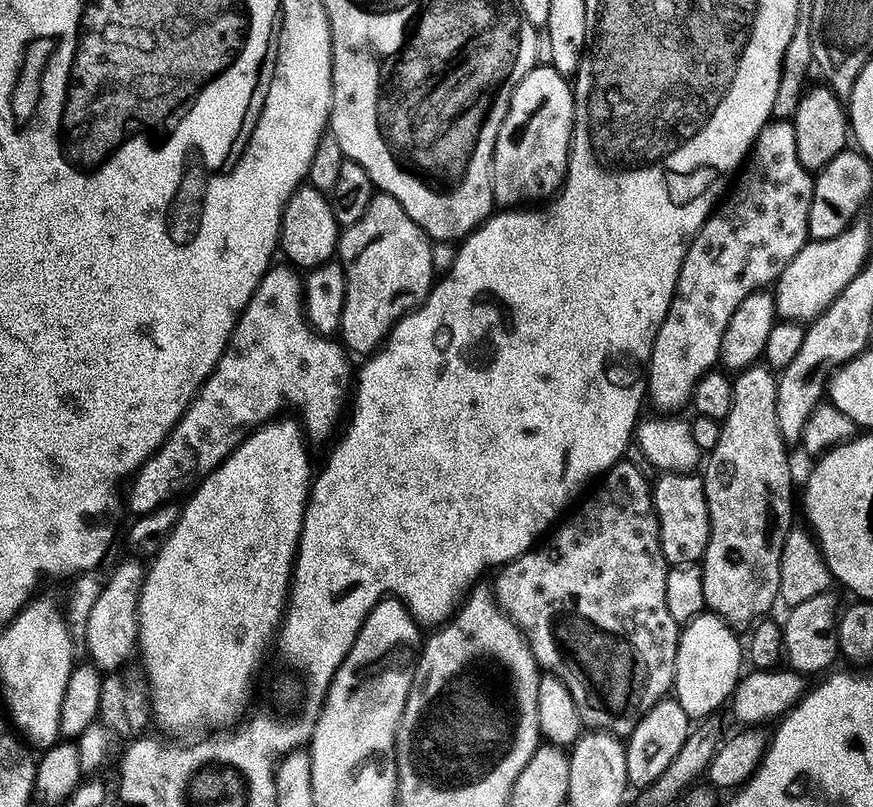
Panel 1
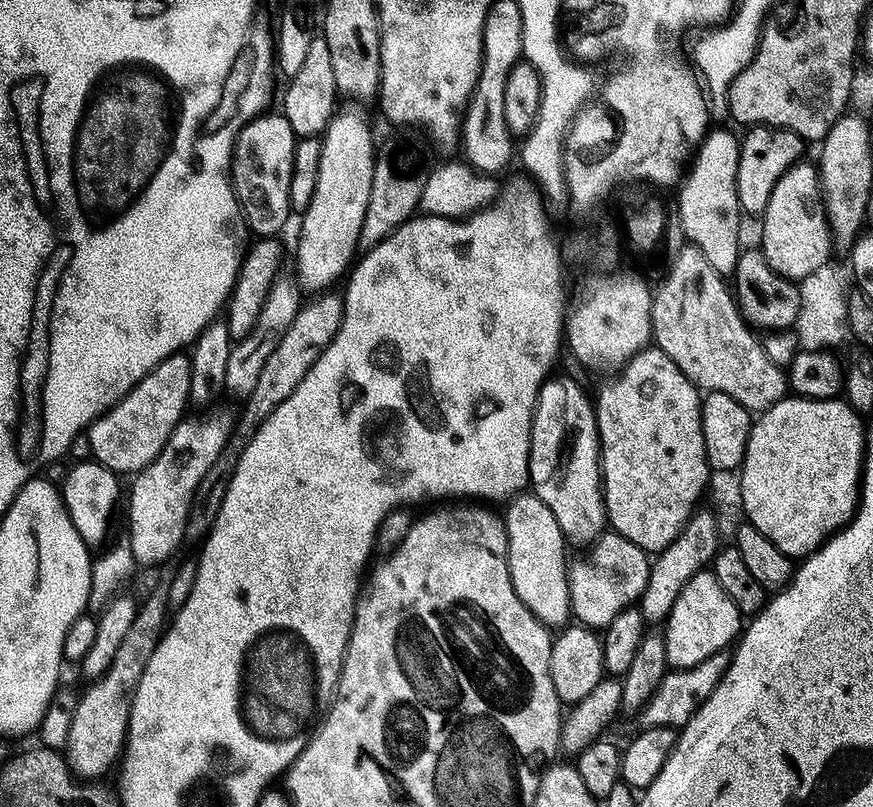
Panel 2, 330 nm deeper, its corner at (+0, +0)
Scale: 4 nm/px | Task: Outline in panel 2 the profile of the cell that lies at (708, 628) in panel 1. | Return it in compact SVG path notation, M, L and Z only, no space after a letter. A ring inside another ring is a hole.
M705 570L694 574L694 578L686 582L682 594L678 594L663 629L668 663L672 668L698 666L698 662L706 662L710 654L725 651L729 647L727 644L731 645L741 632L742 617L738 606L734 606L730 594L722 590L716 573Z

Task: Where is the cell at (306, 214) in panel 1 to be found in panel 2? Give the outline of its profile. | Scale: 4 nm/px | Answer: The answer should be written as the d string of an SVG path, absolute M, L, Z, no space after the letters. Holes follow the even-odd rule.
M279 111L261 114L242 126L232 151L232 187L240 203L240 215L247 231L256 238L276 238L293 215L290 178L294 168L296 136L290 122Z

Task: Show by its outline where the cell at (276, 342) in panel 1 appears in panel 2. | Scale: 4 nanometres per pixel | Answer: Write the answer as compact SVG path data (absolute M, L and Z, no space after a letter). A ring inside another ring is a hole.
M183 351L173 352L158 362L158 366L154 366L142 382L138 382L116 405L88 425L86 437L94 460L117 474L135 474L150 466L150 462L154 462L166 446L172 431L185 419L184 407L190 404L188 391L191 377L192 362Z

